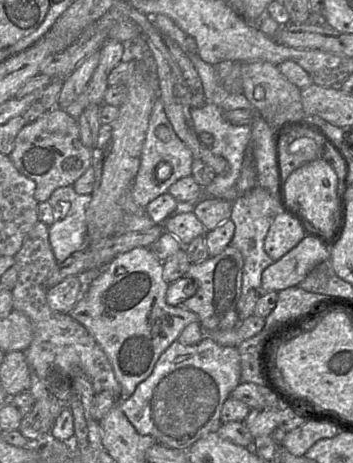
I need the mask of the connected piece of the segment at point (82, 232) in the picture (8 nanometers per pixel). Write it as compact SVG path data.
M73 186L57 188L47 200L53 209L54 221L49 226L49 242L57 263L67 259L87 243L86 212L92 200L91 194L77 194Z

